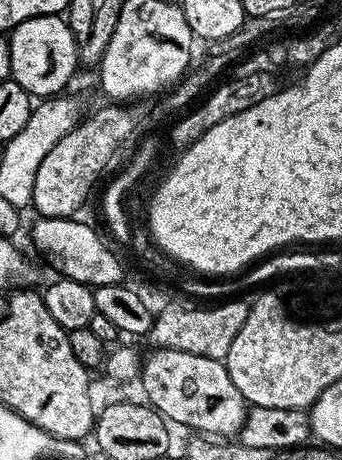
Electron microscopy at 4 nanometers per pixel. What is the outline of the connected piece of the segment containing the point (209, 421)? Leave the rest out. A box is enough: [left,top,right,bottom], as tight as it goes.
[139,347,247,437]

